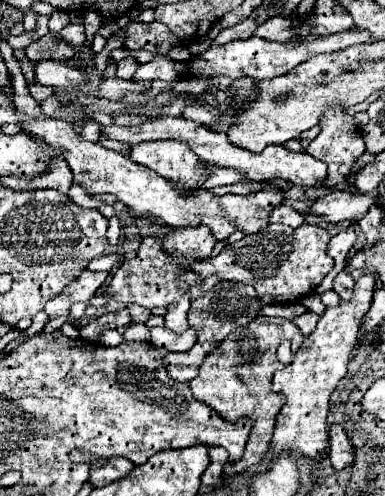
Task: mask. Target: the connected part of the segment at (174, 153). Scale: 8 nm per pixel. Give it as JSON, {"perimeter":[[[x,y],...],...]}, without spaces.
{"perimeter":[[[156,140],[144,142],[132,148],[130,158],[166,180],[172,180],[178,190],[196,190],[208,176],[202,170],[202,160],[188,148],[188,144],[178,140]]]}

